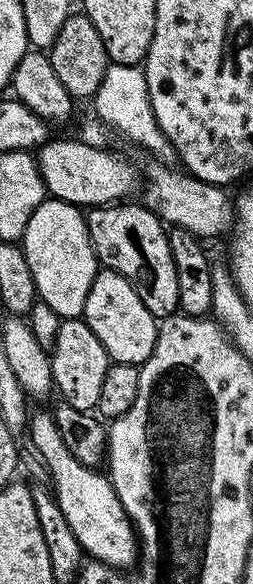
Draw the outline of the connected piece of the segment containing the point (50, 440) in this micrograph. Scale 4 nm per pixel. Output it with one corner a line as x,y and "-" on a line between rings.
34,413
29,419
27,438
33,441
34,448
49,469
52,493
59,508
63,508
63,516
67,516
67,524
71,524
71,532
75,532
75,540
79,540
82,551
90,559
114,568
132,567
138,561
138,537
108,477
100,469
84,466
71,456
64,447
52,413

